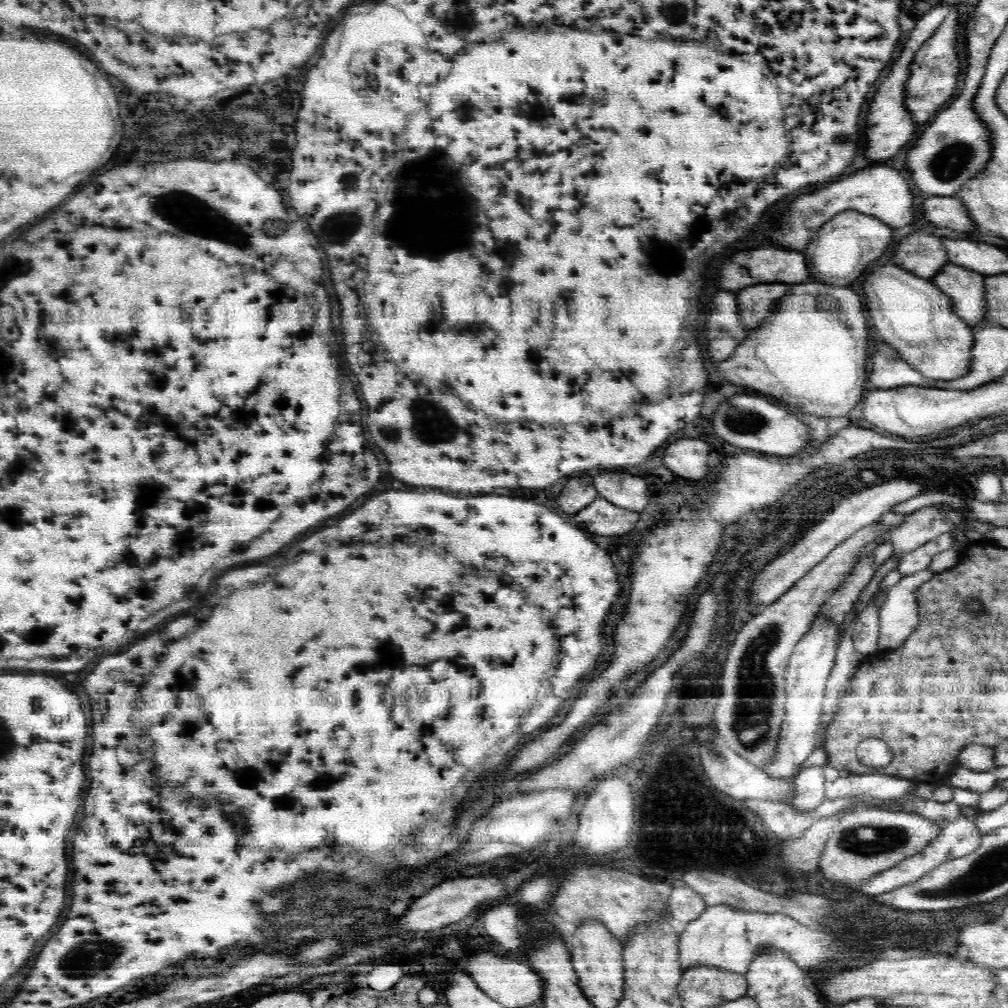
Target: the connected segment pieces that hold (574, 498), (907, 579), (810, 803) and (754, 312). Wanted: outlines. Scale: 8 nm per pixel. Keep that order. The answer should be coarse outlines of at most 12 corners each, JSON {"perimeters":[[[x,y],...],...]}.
{"perimeters":[[[592,478],[570,480],[558,498],[566,514],[576,514],[598,496]],[[926,568],[889,588],[879,610],[878,652],[898,648],[917,627],[915,590]],[[808,766],[795,776],[799,811],[812,811],[825,799],[823,767]],[[760,283],[738,294],[747,330],[778,308],[789,283]]]}

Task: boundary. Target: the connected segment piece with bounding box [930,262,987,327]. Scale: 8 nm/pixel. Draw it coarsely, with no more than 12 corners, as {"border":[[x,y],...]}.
{"border":[[948,262],[930,281],[961,322],[986,320],[982,274]]}

